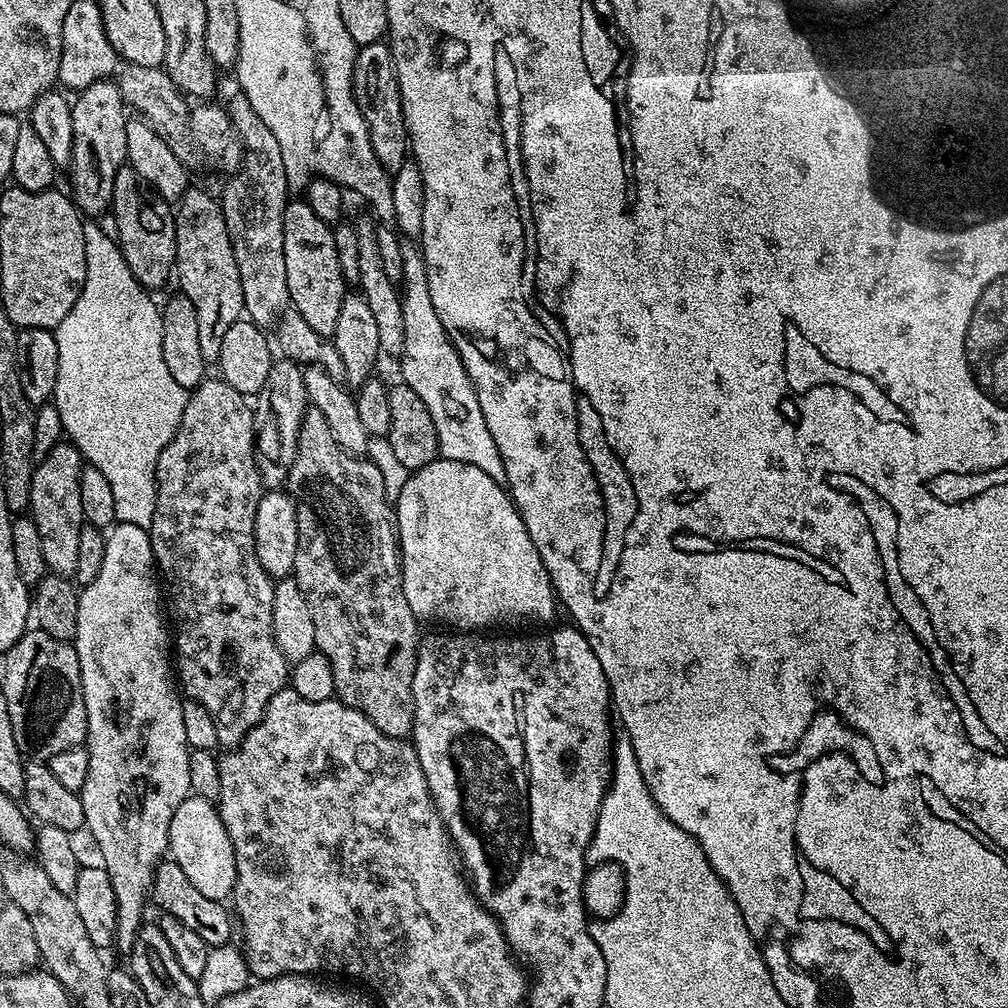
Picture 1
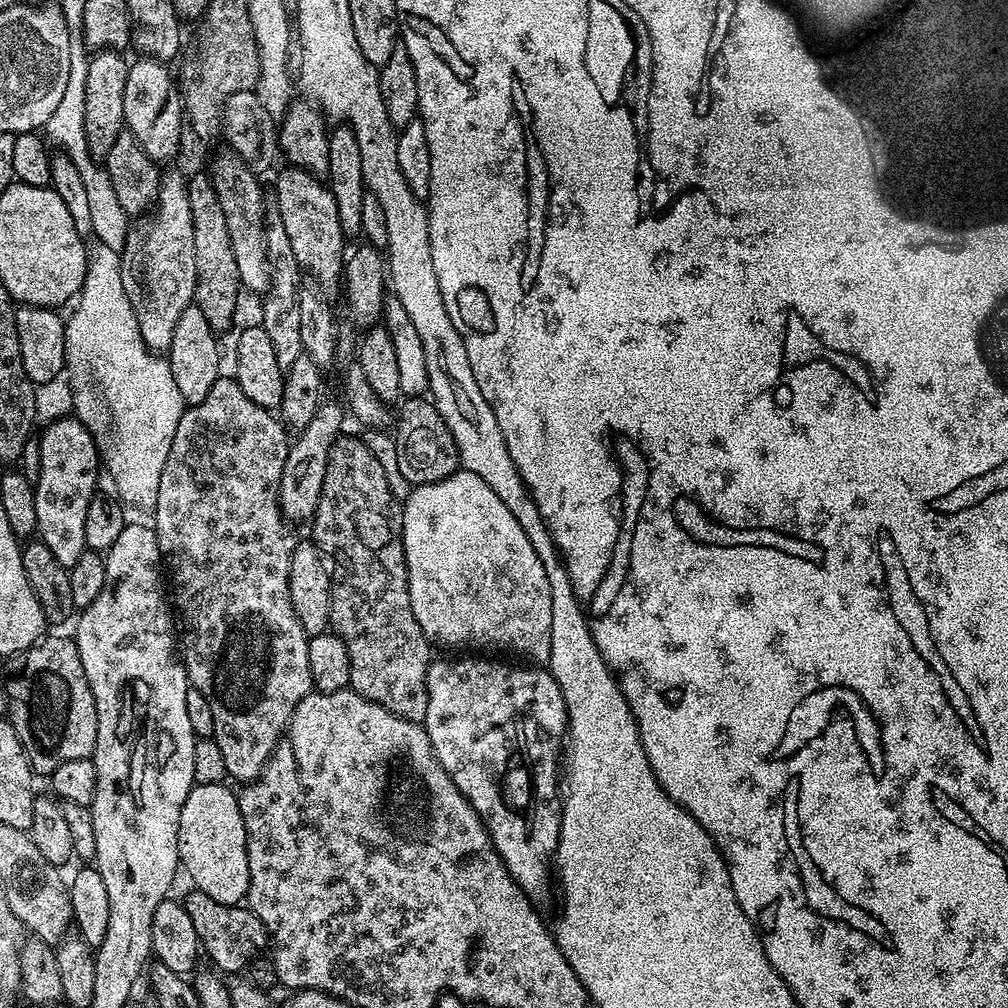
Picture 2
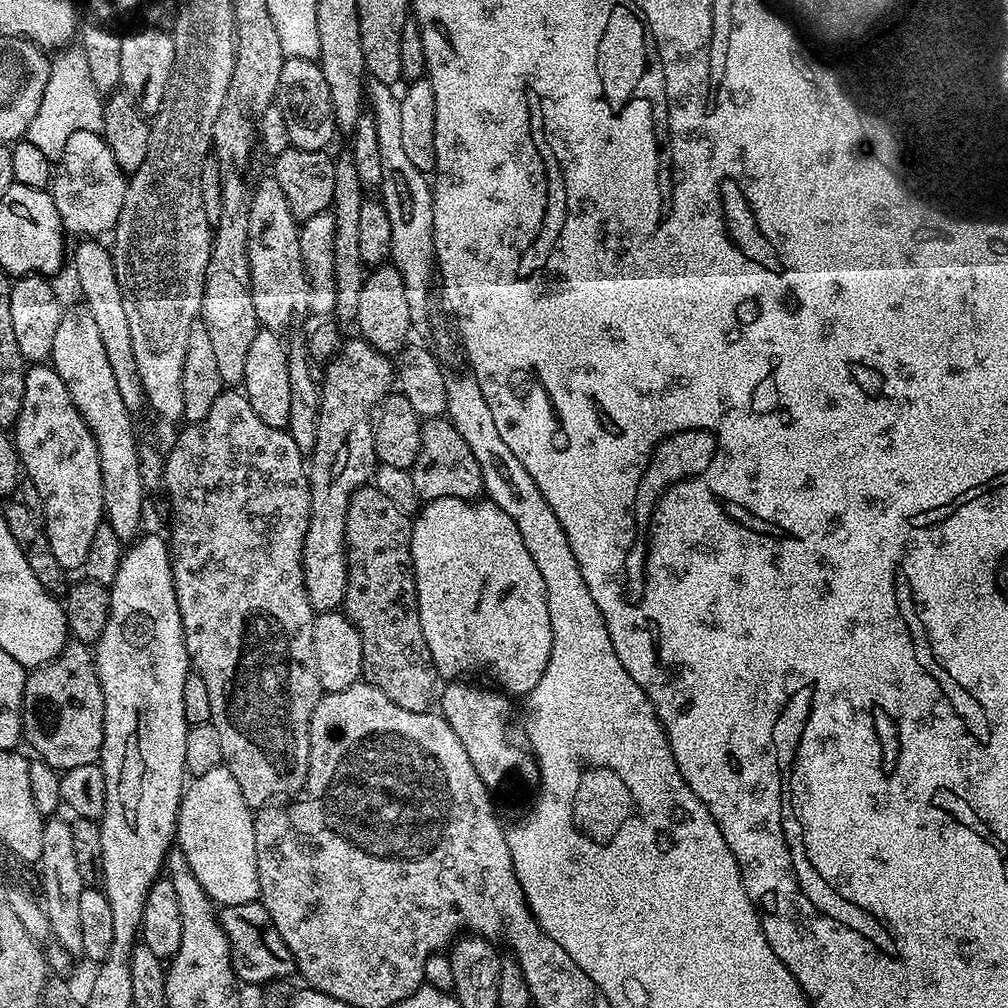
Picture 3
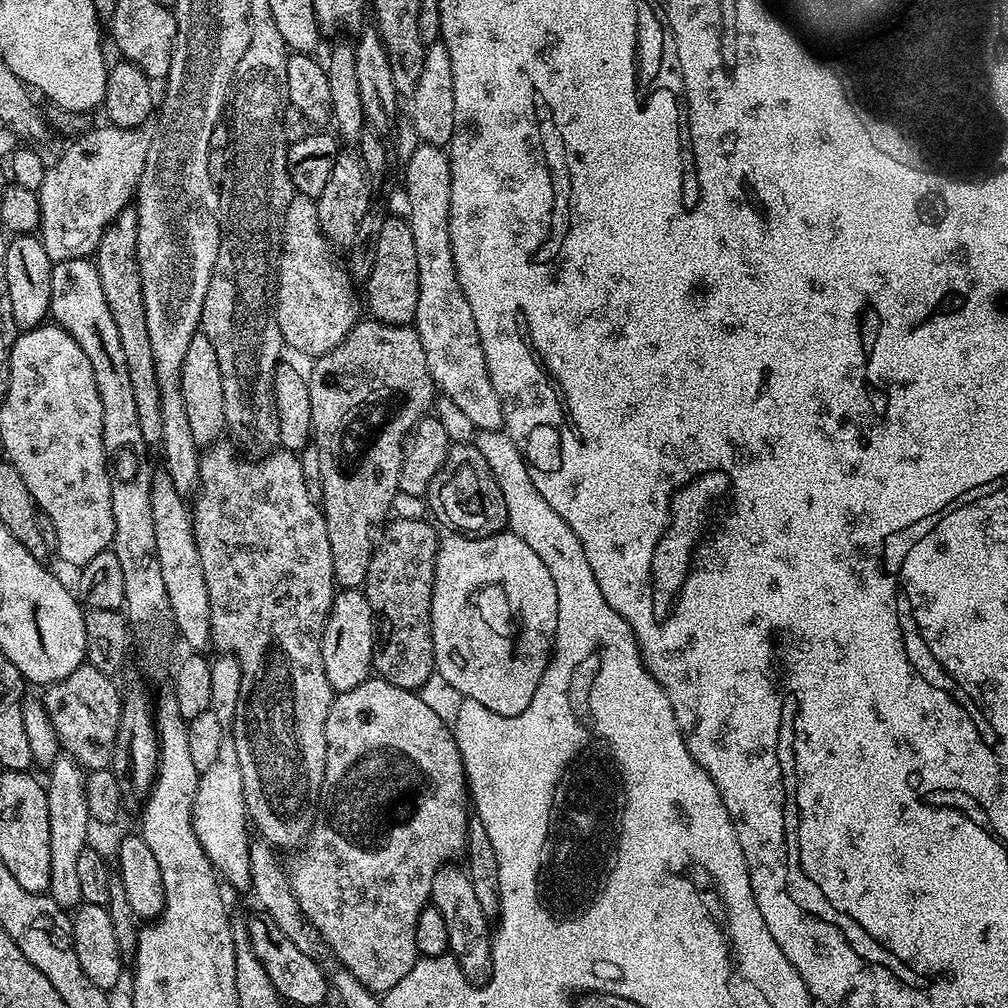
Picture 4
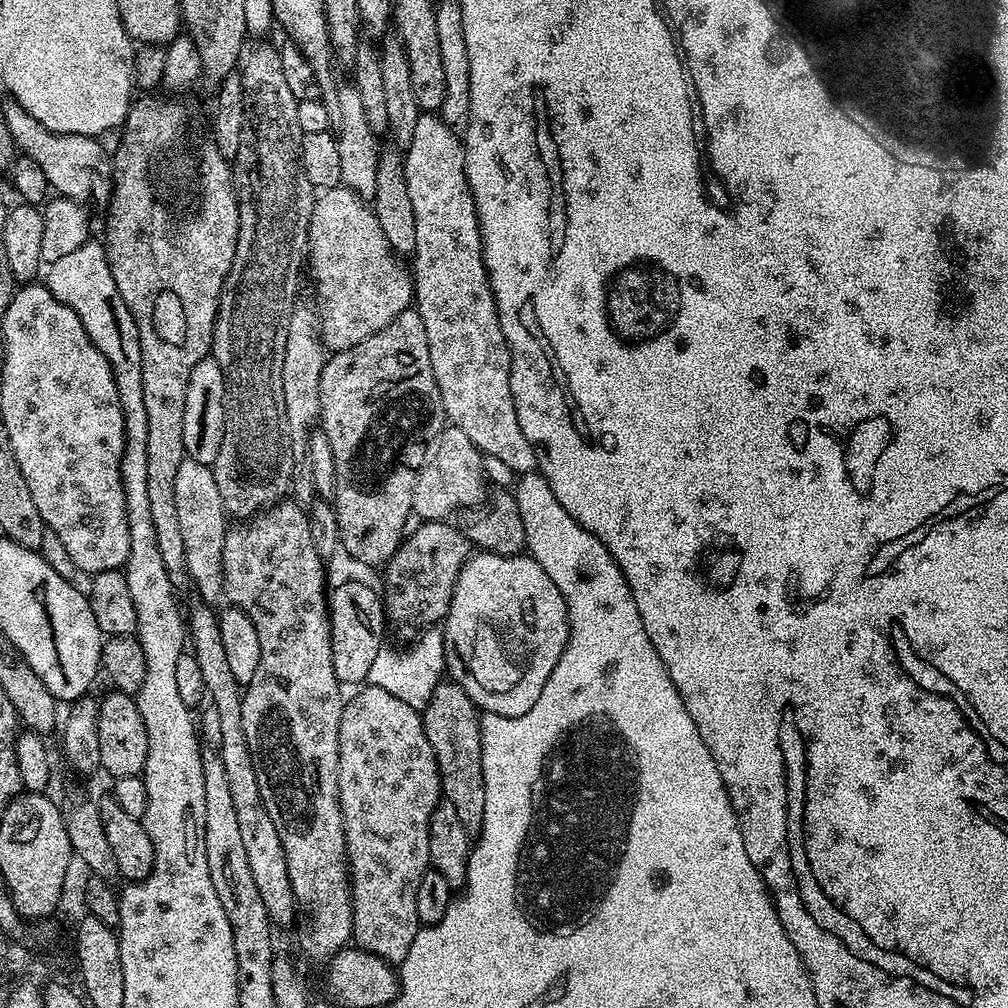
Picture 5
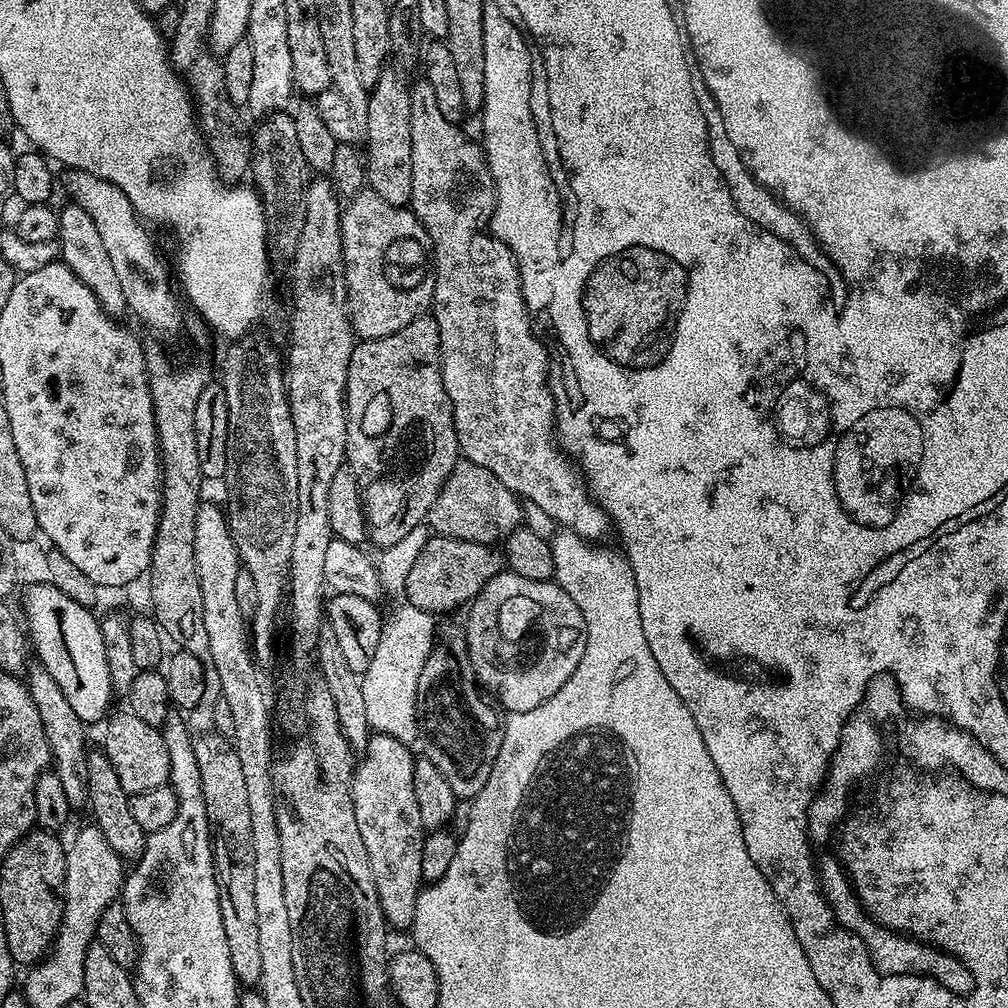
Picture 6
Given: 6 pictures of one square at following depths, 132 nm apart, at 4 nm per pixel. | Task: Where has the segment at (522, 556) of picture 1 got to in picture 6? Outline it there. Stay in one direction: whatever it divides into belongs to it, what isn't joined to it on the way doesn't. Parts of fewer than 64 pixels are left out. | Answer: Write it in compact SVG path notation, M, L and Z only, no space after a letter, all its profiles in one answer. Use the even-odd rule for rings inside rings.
M502 571L486 582L468 610L468 624L463 625L463 630L472 671L477 681L493 697L496 695L500 699L499 707L505 713L534 710L542 702L554 698L554 694L566 686L566 678L578 670L578 662L582 662L582 654L586 650L586 622L582 618L582 610L574 606L574 598L570 598L570 594L552 580L522 578L513 572Z

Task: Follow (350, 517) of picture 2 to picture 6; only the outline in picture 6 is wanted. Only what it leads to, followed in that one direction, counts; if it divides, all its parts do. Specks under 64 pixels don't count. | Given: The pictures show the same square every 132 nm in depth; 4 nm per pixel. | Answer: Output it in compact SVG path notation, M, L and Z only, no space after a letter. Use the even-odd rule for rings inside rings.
M433 535L415 559L406 577L403 595L407 603L431 614L450 612L459 604L467 605L498 573L505 571L506 561L495 547L478 542L455 540Z

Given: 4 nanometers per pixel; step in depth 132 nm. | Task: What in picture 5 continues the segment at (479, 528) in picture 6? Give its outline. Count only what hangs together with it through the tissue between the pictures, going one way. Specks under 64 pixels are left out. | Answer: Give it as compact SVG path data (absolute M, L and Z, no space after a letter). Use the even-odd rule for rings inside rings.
M448 426L436 437L428 453L424 467L416 473L416 485L412 491L412 512L426 520L447 521L459 508L471 509L485 499L484 456L462 434L462 430Z

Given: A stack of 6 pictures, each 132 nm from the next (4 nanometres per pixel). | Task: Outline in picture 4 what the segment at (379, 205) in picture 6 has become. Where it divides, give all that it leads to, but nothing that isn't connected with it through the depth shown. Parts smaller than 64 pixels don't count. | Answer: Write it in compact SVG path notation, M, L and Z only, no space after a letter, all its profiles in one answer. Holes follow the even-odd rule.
M293 195L290 206L284 212L282 251L278 271L274 276L274 315L285 345L291 351L293 348L304 356L312 356L311 358L322 357L334 350L334 346L338 346L346 338L346 334L350 334L358 319L354 281L348 275L346 267L336 265L331 251L333 252L333 249L320 232L315 199L310 196Z

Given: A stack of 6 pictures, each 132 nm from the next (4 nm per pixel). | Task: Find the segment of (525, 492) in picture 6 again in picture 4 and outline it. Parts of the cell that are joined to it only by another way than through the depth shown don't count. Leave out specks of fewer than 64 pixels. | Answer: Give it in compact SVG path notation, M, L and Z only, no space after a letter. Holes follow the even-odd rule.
M420 142L417 143L416 149L406 157L405 164L408 164L404 168L404 192L408 195L408 213L406 213L406 219L410 226L410 234L414 234L414 251L418 254L418 310L416 311L414 327L417 334L422 338L422 350L426 350L426 366L432 375L432 383L439 389L443 396L450 398L454 402L454 406L458 406L458 410L462 410L462 414L466 414L466 418L470 418L473 429L484 432L494 432L503 429L504 415L502 414L502 402L498 398L498 394L490 382L490 374L486 370L486 358L482 354L482 342L478 338L478 330L474 326L474 314L470 314L470 304L466 302L466 296L462 294L462 290L456 281L452 247L450 246L450 230L448 229L448 219L450 218L450 162L448 161L447 151L433 144Z

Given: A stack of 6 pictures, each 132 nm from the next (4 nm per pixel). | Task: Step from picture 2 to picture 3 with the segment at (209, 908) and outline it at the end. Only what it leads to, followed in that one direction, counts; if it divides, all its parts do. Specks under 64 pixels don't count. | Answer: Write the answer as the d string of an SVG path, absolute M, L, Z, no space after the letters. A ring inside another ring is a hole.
M250 901L244 905L226 905L219 909L218 915L222 930L232 947L232 969L241 985L263 986L271 980L288 978L293 975L296 966L294 958L286 942L282 942L282 934L278 934L263 904Z

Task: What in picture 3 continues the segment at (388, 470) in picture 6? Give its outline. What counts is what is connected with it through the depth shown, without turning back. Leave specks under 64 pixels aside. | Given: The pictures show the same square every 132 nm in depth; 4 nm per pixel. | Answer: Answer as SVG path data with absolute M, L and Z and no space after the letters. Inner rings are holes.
M359 338L348 339L333 355L323 369L322 387L320 390L320 421L318 438L314 450L310 453L308 485L310 486L310 522L302 546L304 563L304 585L306 598L310 598L313 613L337 611L344 603L346 582L348 581L348 553L344 546L346 534L346 510L350 498L359 488L365 487L375 477L378 461L376 459L376 434L374 431L373 409L385 396L393 391L398 380L398 372L387 355L366 341Z

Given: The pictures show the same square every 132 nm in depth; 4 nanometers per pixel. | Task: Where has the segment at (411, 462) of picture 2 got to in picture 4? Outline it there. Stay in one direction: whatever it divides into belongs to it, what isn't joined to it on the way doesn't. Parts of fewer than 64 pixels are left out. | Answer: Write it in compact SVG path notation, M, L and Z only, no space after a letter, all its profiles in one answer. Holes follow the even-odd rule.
M456 442L449 447L446 458L434 474L426 493L427 511L435 519L460 534L470 536L489 536L508 528L506 514L506 498L502 498L502 490L498 482L494 482L494 474L490 474L490 466L486 458L477 450L475 443Z

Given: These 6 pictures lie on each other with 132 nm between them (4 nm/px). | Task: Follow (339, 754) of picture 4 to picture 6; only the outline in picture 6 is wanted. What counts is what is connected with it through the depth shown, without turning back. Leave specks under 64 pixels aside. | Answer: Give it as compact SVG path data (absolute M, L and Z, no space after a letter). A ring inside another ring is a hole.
M383 734L369 735L362 755L355 765L352 774L352 801L354 802L354 818L358 818L358 830L362 833L362 843L366 845L366 854L370 858L370 866L374 874L374 882L378 890L380 905L384 911L385 921L393 929L411 929L414 918L414 906L422 887L422 842L426 829L421 816L418 815L418 798L414 798L414 770L416 760L412 756L413 749L398 738Z

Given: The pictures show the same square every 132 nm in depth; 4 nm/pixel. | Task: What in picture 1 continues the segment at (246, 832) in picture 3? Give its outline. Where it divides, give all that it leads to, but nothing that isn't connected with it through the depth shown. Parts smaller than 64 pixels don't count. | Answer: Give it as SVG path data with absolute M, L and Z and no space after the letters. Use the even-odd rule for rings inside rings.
M190 794L175 808L170 822L168 849L171 859L206 898L222 902L231 895L237 876L233 843L213 801Z

